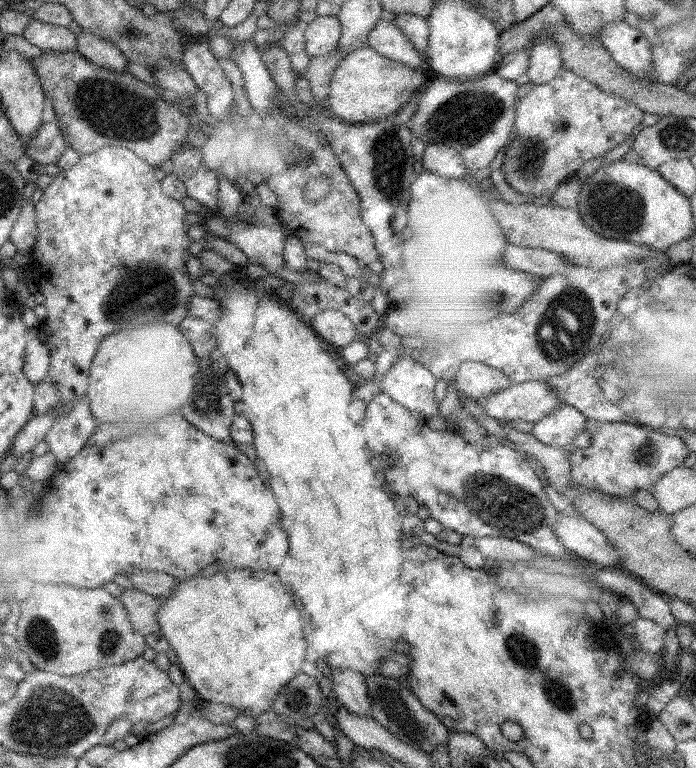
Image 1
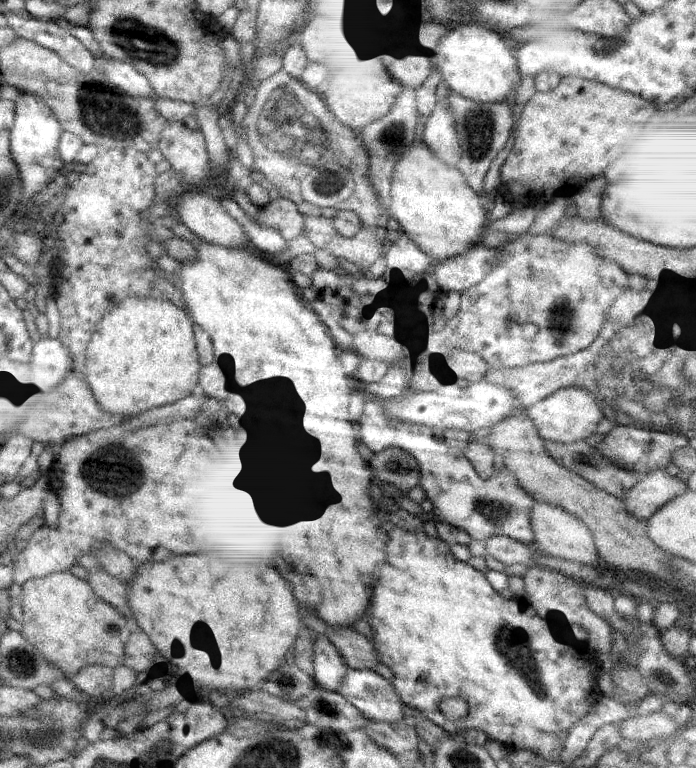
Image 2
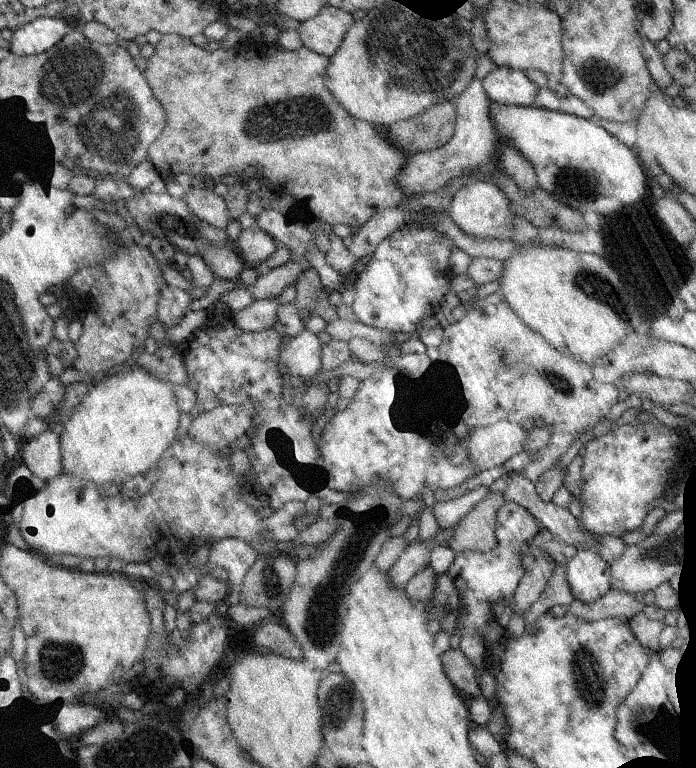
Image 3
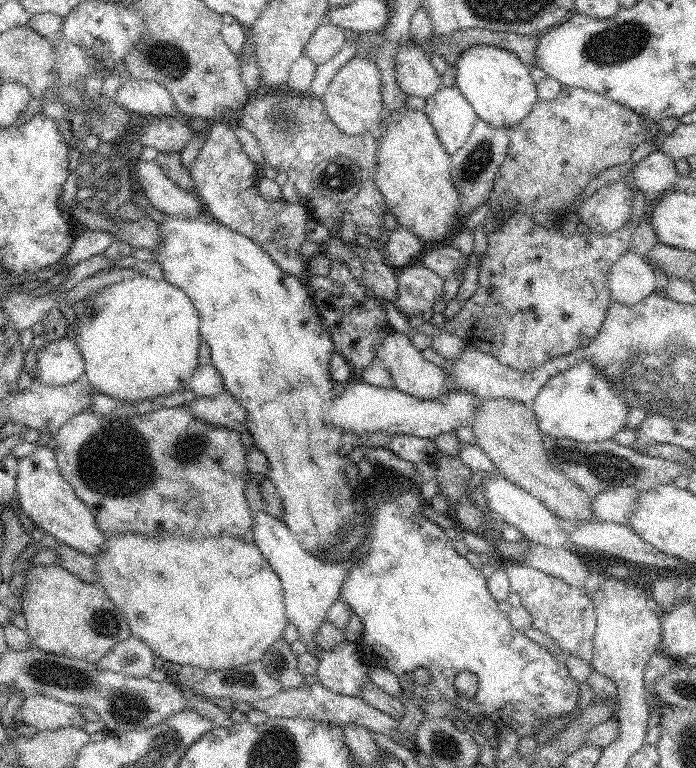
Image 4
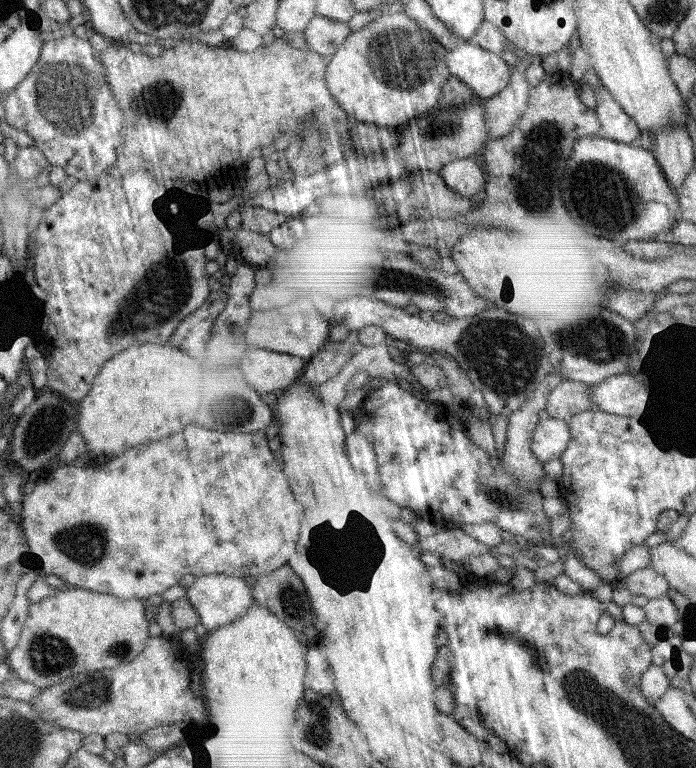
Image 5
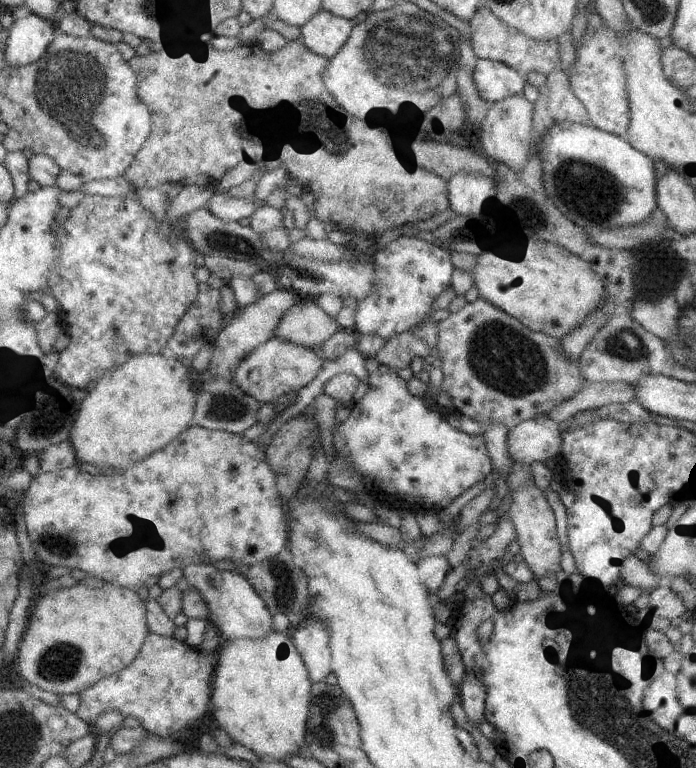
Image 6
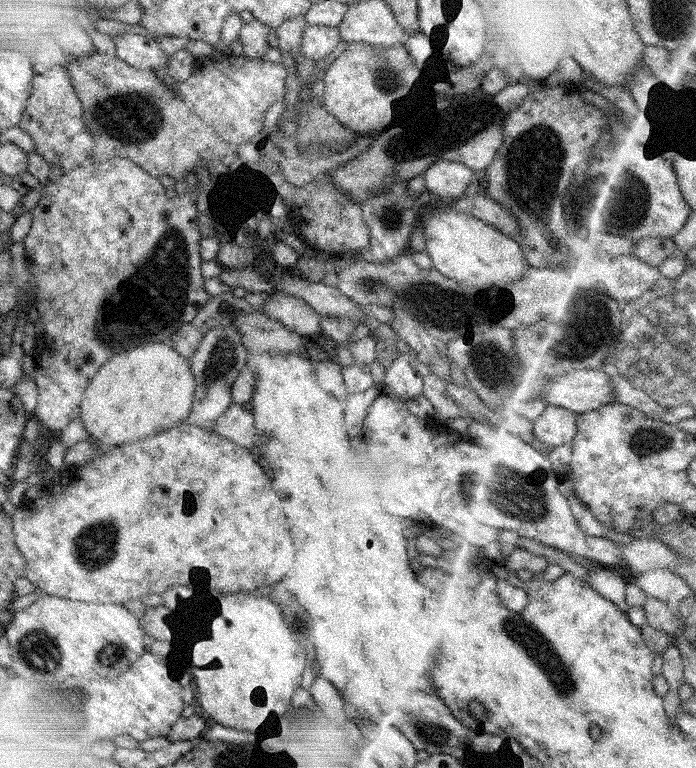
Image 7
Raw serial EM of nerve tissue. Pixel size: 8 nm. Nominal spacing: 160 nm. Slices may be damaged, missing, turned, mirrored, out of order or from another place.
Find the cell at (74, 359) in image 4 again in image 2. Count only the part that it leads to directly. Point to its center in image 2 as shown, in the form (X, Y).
(50, 364)

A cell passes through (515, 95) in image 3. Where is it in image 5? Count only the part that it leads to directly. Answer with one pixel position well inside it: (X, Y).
(485, 73)

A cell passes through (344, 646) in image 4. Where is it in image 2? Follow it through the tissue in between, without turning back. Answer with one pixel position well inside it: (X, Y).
(374, 697)

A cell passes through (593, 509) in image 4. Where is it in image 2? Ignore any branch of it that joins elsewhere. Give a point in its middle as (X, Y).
(641, 501)

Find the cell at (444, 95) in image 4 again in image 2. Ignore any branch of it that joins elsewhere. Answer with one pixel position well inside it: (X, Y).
(440, 135)

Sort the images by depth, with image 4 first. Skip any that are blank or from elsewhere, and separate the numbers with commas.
4, 2, 1, 7, 5, 6, 3

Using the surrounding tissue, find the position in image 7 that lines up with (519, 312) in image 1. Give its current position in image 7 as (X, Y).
(515, 320)

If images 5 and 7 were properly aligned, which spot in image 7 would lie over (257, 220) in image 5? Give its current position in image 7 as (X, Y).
(253, 228)

